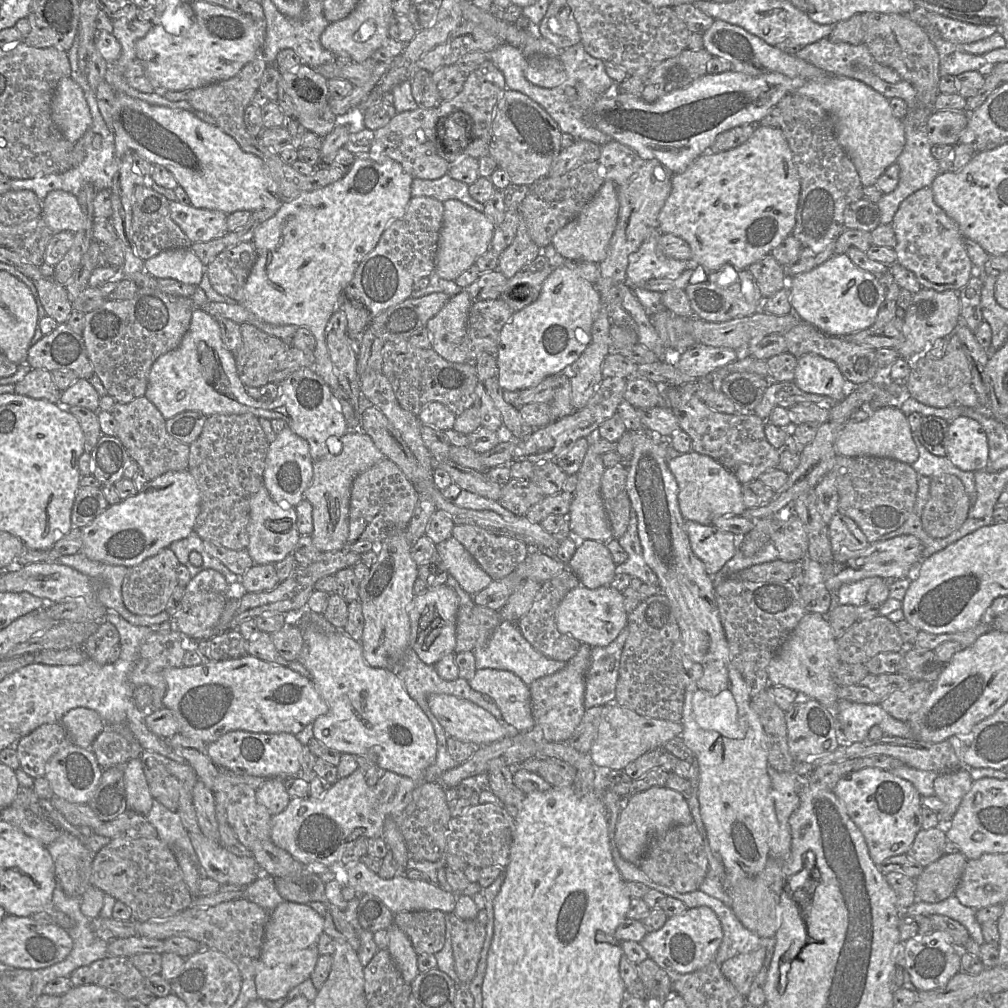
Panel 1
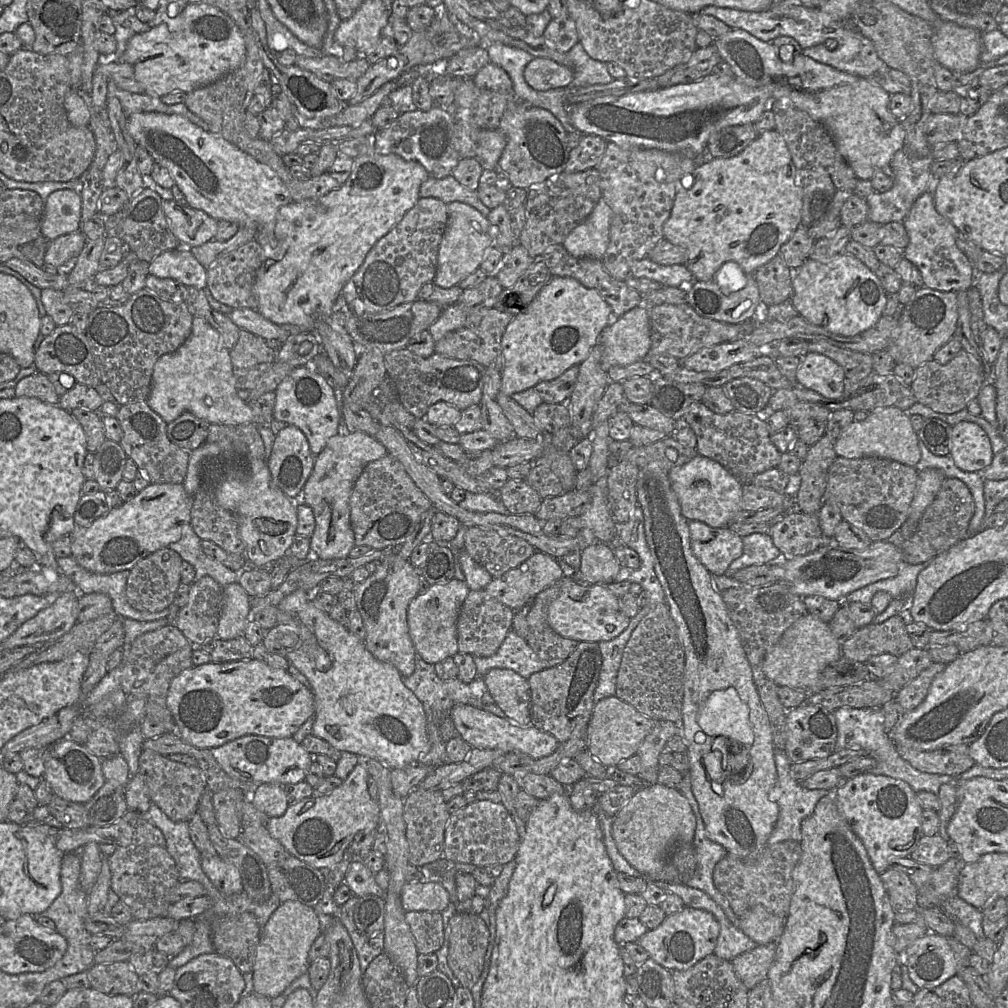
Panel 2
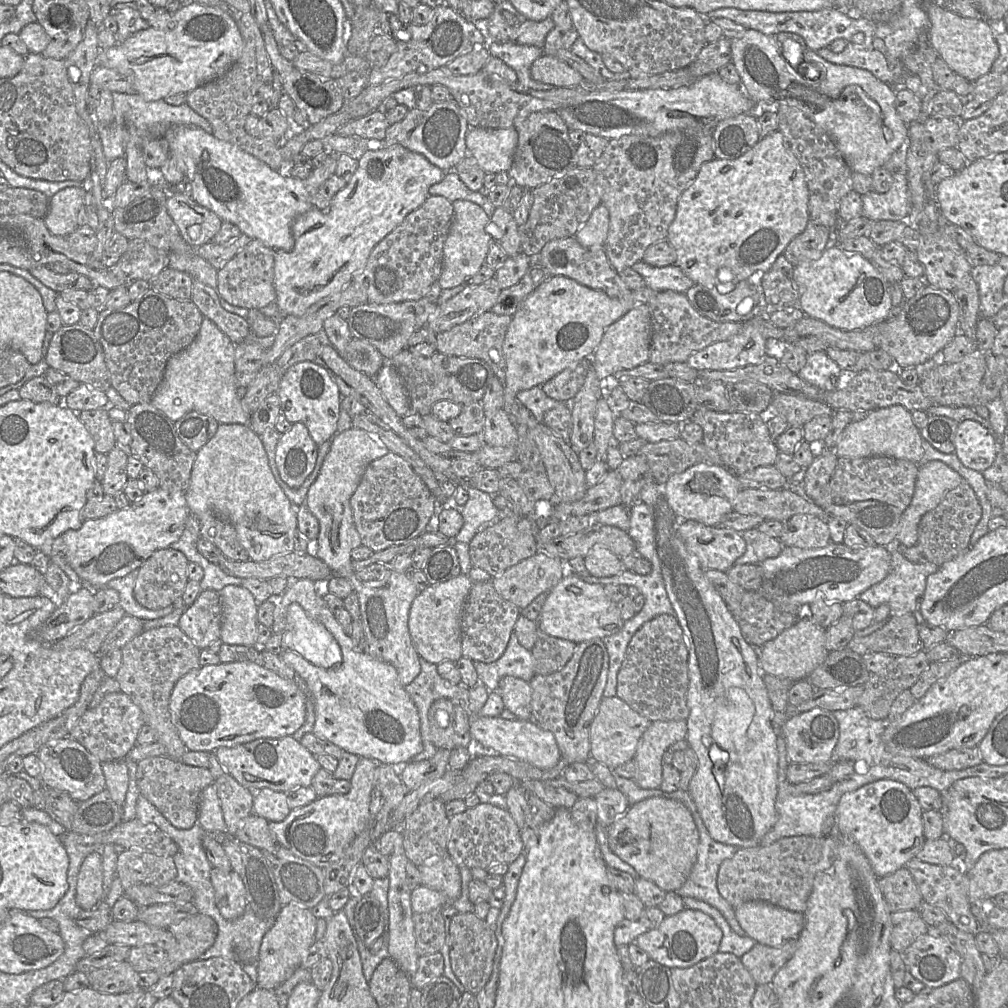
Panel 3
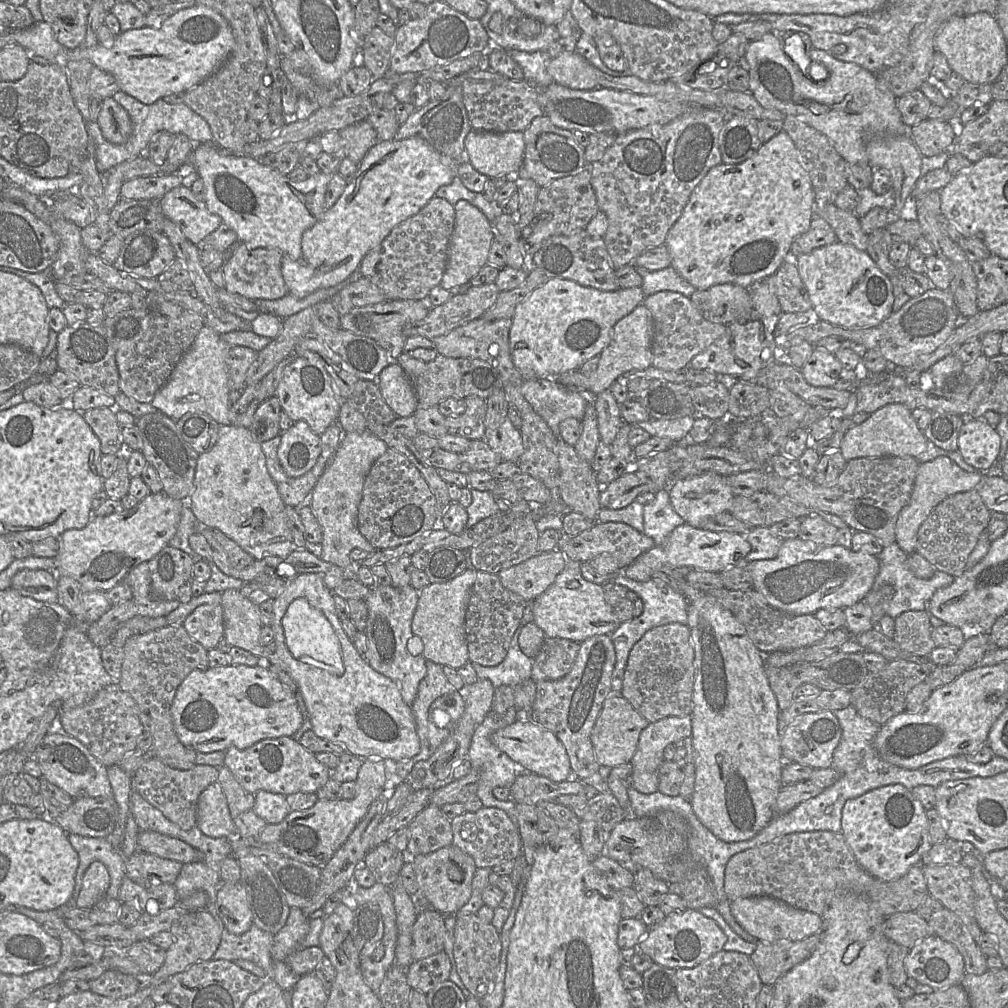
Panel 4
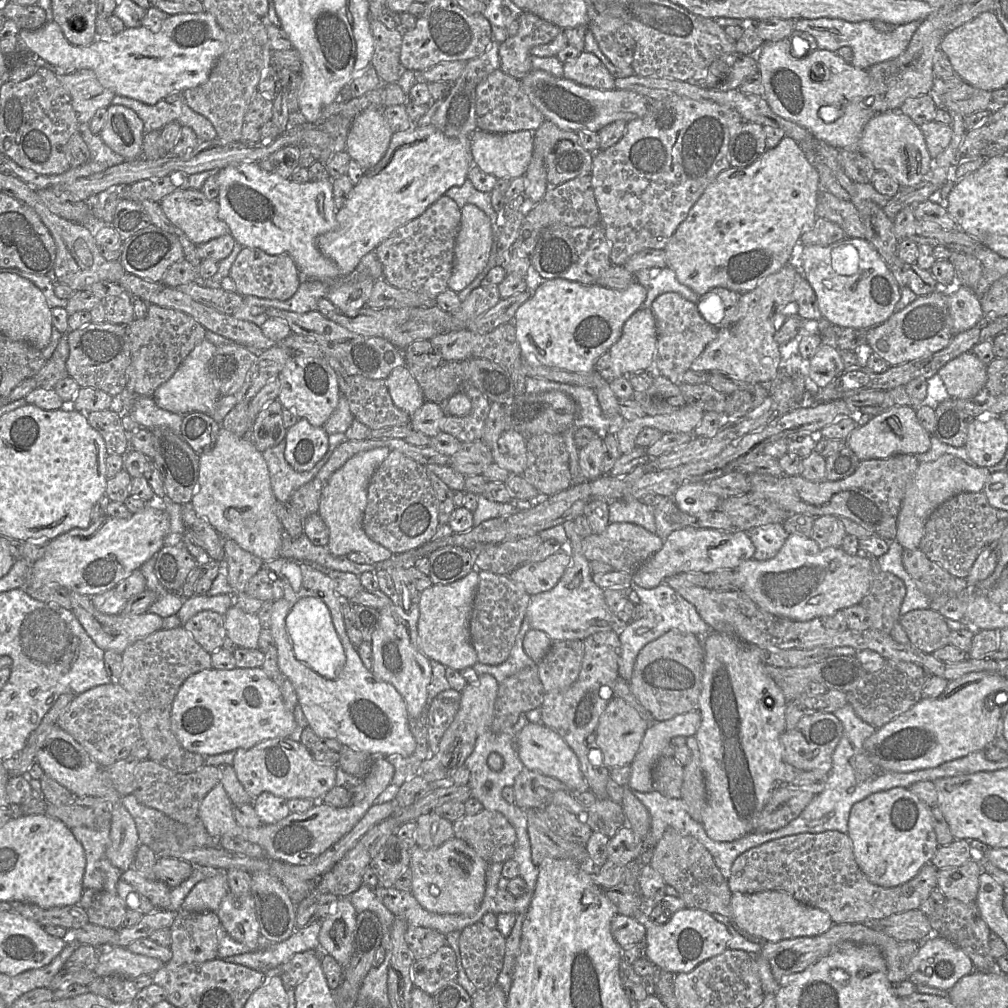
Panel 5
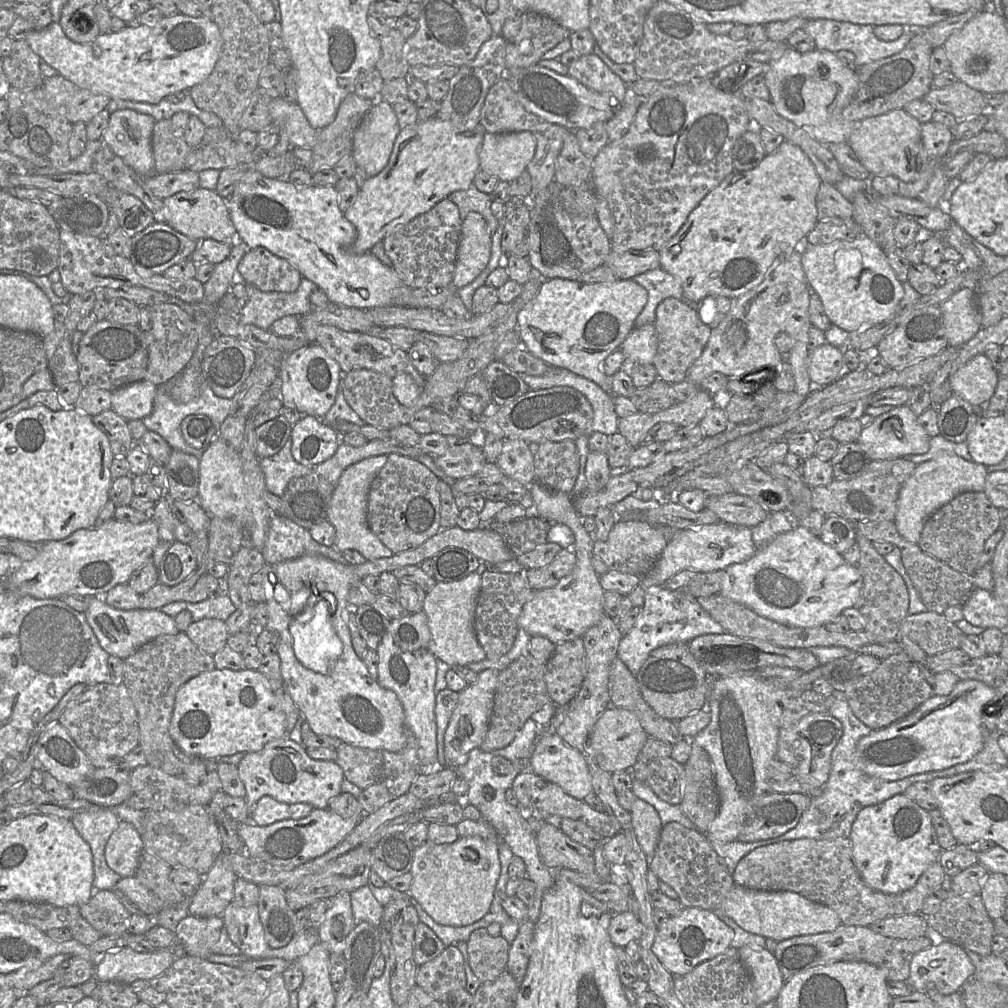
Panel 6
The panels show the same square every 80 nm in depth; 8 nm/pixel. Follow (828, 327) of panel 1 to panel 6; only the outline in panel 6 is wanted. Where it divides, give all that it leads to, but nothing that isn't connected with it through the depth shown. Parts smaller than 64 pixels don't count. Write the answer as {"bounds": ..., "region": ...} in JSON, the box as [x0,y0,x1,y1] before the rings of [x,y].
{"bounds":[801,233,904,332],"region":[[[863,233],[853,240],[836,240],[826,245],[808,244],[801,255],[801,263],[809,286],[819,296],[831,323],[847,332],[863,332],[889,320],[896,314],[897,305],[904,297],[902,283],[890,267],[884,251]]]}

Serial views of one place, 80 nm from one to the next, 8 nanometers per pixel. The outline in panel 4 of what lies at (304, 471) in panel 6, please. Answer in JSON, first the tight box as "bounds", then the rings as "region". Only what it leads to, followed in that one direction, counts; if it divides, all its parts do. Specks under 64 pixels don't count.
{"bounds":[261,434,322,507],"region":[[[281,434],[261,443],[266,458],[266,466],[283,502],[292,507],[299,507],[312,492],[322,474],[319,472],[319,467],[314,465],[310,471],[300,477],[289,477],[278,459],[277,452],[280,443]]]}

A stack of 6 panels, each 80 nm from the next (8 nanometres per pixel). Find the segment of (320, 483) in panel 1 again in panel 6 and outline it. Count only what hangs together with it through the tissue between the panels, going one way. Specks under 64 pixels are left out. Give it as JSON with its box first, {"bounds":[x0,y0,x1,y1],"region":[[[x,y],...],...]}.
{"bounds":[328,455,394,560],"region":[[[378,455],[363,459],[346,468],[333,492],[328,521],[335,527],[334,547],[339,552],[352,549],[360,552],[367,560],[376,560],[392,556],[394,553],[386,547],[372,532],[367,521],[368,495],[371,484],[388,460],[388,455]]]}

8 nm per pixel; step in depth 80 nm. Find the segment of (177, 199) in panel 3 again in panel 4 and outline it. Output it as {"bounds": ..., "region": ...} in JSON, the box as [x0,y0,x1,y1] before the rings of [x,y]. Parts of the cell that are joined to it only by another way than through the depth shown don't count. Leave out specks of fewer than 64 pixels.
{"bounds":[160,186,222,246],"region":[[[183,186],[174,188],[160,199],[160,203],[163,214],[176,223],[185,237],[197,246],[222,224],[221,218],[211,213],[207,208],[205,200],[197,198],[190,188]]]}

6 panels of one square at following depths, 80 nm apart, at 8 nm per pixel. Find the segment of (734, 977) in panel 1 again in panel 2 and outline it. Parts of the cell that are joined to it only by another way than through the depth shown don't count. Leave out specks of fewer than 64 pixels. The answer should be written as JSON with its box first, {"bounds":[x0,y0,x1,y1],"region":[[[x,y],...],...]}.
{"bounds":[731,943,776,990],"region":[[[776,943],[758,945],[754,949],[731,960],[731,964],[744,986],[751,990],[757,984],[767,979],[775,956]]]}

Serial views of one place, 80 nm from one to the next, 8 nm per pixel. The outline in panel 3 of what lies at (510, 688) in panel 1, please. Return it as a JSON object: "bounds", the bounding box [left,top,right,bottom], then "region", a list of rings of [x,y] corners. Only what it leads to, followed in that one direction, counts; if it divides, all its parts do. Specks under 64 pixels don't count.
{"bounds":[497,676,531,720],"region":[[[505,676],[499,682],[497,691],[502,697],[505,709],[509,710],[518,720],[529,720],[531,717],[531,694],[529,682]]]}

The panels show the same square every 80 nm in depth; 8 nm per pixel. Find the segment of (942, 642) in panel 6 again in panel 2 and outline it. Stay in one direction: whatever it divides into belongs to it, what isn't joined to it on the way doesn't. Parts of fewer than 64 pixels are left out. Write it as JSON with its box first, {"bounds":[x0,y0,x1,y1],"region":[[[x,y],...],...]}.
{"bounds":[841,615,914,663],"region":[[[895,615],[882,623],[857,628],[841,645],[841,655],[862,663],[880,654],[899,657],[914,648],[906,626],[901,616]]]}

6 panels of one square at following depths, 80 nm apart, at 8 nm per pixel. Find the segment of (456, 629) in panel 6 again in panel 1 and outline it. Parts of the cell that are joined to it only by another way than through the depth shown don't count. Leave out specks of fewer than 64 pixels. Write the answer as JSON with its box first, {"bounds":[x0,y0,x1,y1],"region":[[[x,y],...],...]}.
{"bounds":[409,584,459,665],"region":[[[446,584],[427,589],[423,595],[415,596],[409,612],[410,647],[424,663],[435,665],[444,656],[454,653],[459,607],[459,596],[453,588]]]}

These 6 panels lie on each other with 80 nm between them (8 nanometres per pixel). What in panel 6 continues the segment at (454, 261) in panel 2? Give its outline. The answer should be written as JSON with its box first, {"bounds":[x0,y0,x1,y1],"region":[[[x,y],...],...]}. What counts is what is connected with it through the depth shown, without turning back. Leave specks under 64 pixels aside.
{"bounds":[452,212,492,289],"region":[[[470,212],[461,224],[461,235],[452,285],[460,289],[474,281],[487,266],[491,253],[492,235],[488,232],[486,220],[478,212]]]}

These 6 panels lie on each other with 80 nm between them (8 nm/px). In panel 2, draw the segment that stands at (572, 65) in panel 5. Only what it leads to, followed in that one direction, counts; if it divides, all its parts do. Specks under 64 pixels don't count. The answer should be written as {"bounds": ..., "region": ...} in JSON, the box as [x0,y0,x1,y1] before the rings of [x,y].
{"bounds":[524,57,573,91],"region":[[[534,57],[524,70],[526,82],[540,91],[567,87],[571,84],[573,77],[571,68],[543,57]]]}

